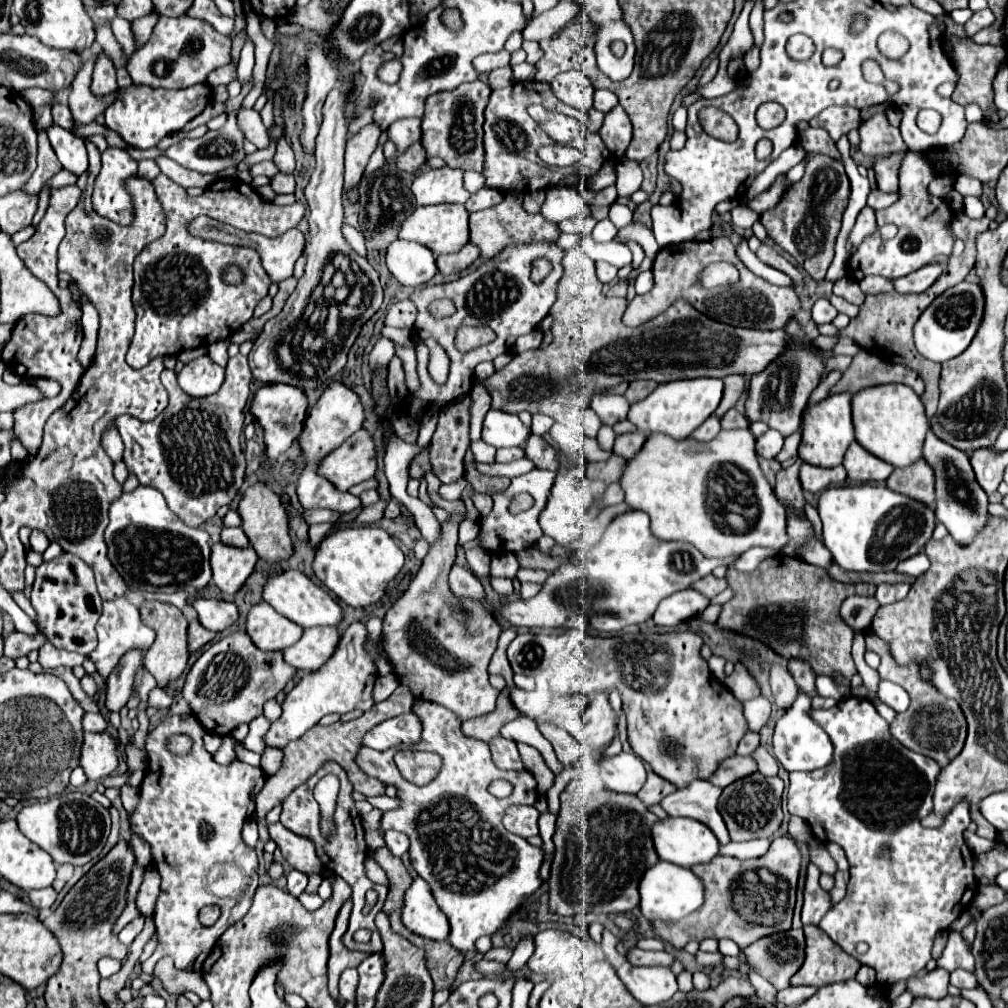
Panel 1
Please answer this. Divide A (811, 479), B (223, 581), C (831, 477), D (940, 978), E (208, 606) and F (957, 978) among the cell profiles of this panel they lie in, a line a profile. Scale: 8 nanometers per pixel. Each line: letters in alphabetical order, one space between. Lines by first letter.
A C
B
D
E
F

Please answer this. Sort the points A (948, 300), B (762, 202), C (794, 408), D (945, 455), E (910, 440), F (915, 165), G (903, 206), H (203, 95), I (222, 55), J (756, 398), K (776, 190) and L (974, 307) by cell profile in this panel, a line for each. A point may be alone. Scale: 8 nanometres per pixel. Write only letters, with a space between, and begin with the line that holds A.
A L
B K
C J
D
E
F G
H
I

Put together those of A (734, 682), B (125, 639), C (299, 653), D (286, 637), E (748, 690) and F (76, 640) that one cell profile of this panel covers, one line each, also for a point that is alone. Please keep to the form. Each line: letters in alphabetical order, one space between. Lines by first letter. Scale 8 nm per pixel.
A E
B
C
D
F

